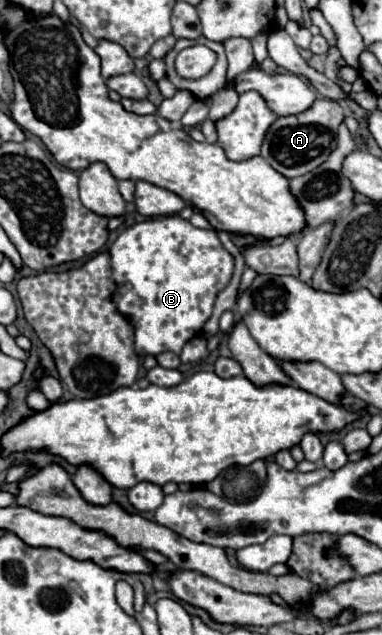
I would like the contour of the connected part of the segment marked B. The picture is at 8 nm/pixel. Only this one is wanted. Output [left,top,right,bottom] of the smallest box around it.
[109,215,233,355]

